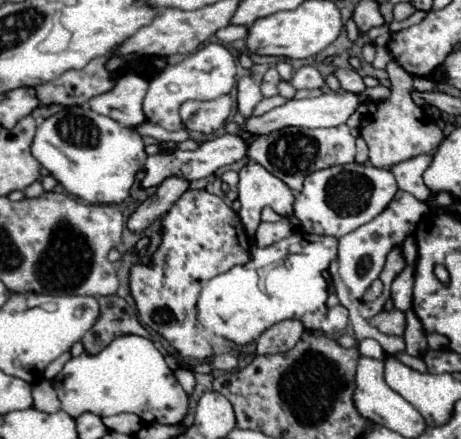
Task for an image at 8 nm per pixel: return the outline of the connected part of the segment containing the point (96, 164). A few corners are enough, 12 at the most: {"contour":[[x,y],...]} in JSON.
{"contour":[[70,106],[48,116],[32,156],[90,204],[120,204],[144,140]]}

